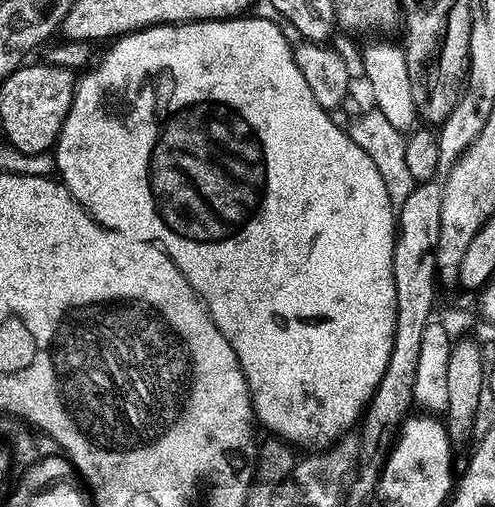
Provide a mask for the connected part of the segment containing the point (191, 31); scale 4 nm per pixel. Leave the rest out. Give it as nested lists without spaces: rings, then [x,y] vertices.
[[[237,17],[237,18],[235,18],[235,19],[205,19],[205,20],[203,20],[203,21],[197,21],[197,22],[195,22],[195,23],[177,23],[177,24],[175,24],[175,23],[165,23],[165,24],[163,24],[163,25],[161,25],[161,26],[159,26],[159,27],[146,27],[146,28],[144,28],[144,30],[143,30],[143,31],[129,31],[129,32],[128,32],[128,34],[126,34],[126,35],[121,35],[121,36],[119,36],[119,38],[117,38],[117,39],[116,39],[116,40],[115,40],[115,41],[112,41],[112,42],[109,42],[109,43],[108,43],[108,44],[107,44],[107,47],[108,47],[108,52],[106,52],[106,53],[105,53],[105,55],[104,55],[104,56],[102,56],[102,57],[101,57],[101,59],[100,59],[100,60],[98,60],[98,61],[97,61],[97,63],[96,63],[96,64],[95,64],[95,62],[93,62],[93,63],[92,63],[92,64],[91,64],[91,66],[89,66],[89,67],[88,67],[88,68],[87,68],[87,70],[85,70],[85,71],[84,71],[84,72],[83,72],[83,74],[85,74],[85,75],[84,75],[84,76],[83,76],[83,75],[82,75],[82,74],[81,74],[81,75],[80,75],[80,76],[79,76],[79,78],[77,78],[77,81],[76,81],[76,88],[75,88],[75,89],[74,89],[74,97],[73,97],[73,98],[72,98],[72,104],[71,104],[71,105],[70,105],[70,109],[69,109],[69,110],[68,110],[68,112],[67,112],[67,113],[66,113],[66,117],[65,117],[65,118],[64,118],[64,124],[63,124],[63,125],[62,125],[62,129],[61,129],[61,130],[60,130],[60,135],[59,135],[59,136],[58,136],[58,137],[57,137],[57,139],[56,139],[56,145],[55,145],[55,148],[54,148],[54,171],[55,171],[55,174],[56,174],[56,175],[57,175],[57,176],[58,176],[58,178],[59,178],[59,180],[60,180],[60,182],[61,182],[61,183],[63,183],[63,184],[64,184],[64,188],[65,188],[65,189],[66,189],[66,190],[67,190],[67,191],[68,191],[68,192],[70,192],[70,193],[71,193],[71,194],[72,194],[72,195],[73,195],[73,196],[74,196],[74,197],[75,197],[75,198],[76,198],[76,200],[77,200],[77,201],[79,201],[79,203],[80,203],[80,204],[81,204],[81,205],[82,205],[82,206],[83,206],[83,207],[84,207],[84,208],[86,208],[86,210],[88,210],[88,214],[89,214],[89,215],[91,215],[91,216],[92,216],[92,218],[93,218],[93,219],[95,219],[95,220],[96,220],[96,222],[98,222],[98,223],[101,223],[101,225],[103,225],[103,227],[105,227],[105,228],[106,228],[106,229],[110,229],[110,230],[111,230],[111,231],[117,231],[117,232],[118,232],[118,233],[122,233],[122,237],[130,237],[130,238],[131,238],[131,239],[133,239],[133,240],[134,240],[134,241],[142,241],[142,242],[143,242],[143,243],[155,243],[155,244],[156,244],[156,246],[157,246],[157,247],[163,247],[163,248],[164,248],[164,251],[165,251],[165,253],[166,253],[166,254],[167,254],[167,255],[169,255],[169,256],[170,256],[170,257],[171,257],[171,258],[172,258],[172,260],[173,260],[173,261],[174,261],[174,265],[178,265],[178,269],[179,269],[179,270],[180,270],[180,271],[181,271],[181,273],[182,273],[182,274],[184,274],[184,276],[185,276],[185,277],[186,277],[186,281],[190,281],[190,285],[191,285],[191,286],[192,286],[192,288],[194,288],[194,290],[195,290],[195,291],[197,291],[197,293],[199,293],[199,294],[200,294],[200,299],[201,299],[201,301],[202,301],[202,302],[204,302],[204,303],[205,303],[205,305],[207,305],[207,307],[208,307],[208,312],[209,312],[209,313],[210,313],[210,317],[211,317],[211,318],[212,318],[212,320],[213,320],[213,321],[214,321],[214,325],[218,325],[218,329],[219,329],[219,330],[220,330],[220,332],[221,332],[221,333],[222,333],[222,337],[226,337],[226,341],[230,341],[230,345],[231,345],[231,346],[232,346],[232,348],[233,348],[233,349],[234,349],[234,353],[235,353],[235,354],[236,354],[236,356],[237,356],[237,357],[238,357],[238,361],[239,361],[239,362],[240,362],[240,367],[241,367],[241,369],[243,369],[243,370],[244,370],[244,375],[245,375],[245,376],[246,376],[246,378],[247,378],[247,379],[248,379],[248,388],[249,388],[249,389],[250,389],[250,393],[251,393],[251,394],[252,394],[252,409],[253,409],[253,412],[254,412],[254,415],[255,415],[255,418],[256,418],[256,419],[257,419],[257,420],[258,420],[258,423],[259,423],[259,426],[260,426],[260,427],[261,427],[261,428],[264,428],[264,427],[269,427],[269,429],[270,429],[270,430],[272,430],[272,431],[269,431],[269,432],[271,432],[271,434],[272,434],[272,435],[273,435],[273,436],[276,436],[276,437],[281,437],[281,438],[283,438],[283,439],[287,439],[287,440],[288,440],[288,441],[289,441],[289,442],[292,442],[292,443],[295,443],[295,444],[298,444],[298,445],[299,445],[299,443],[316,443],[316,444],[312,444],[312,445],[331,445],[331,444],[333,444],[333,443],[335,443],[335,442],[336,442],[336,440],[337,440],[337,439],[339,439],[339,438],[340,438],[340,436],[341,436],[341,435],[343,435],[343,434],[345,434],[345,432],[347,432],[347,431],[348,431],[348,430],[349,430],[349,428],[351,428],[351,427],[348,427],[348,426],[350,426],[350,425],[351,425],[351,423],[352,423],[352,422],[354,422],[354,421],[355,421],[355,419],[356,419],[356,422],[357,422],[357,419],[358,419],[358,418],[359,418],[359,417],[360,417],[360,416],[361,416],[361,415],[362,415],[362,414],[363,414],[363,413],[364,413],[364,412],[365,412],[365,409],[366,409],[366,406],[367,406],[367,405],[368,405],[368,403],[369,403],[369,402],[370,402],[370,400],[371,400],[371,399],[372,399],[372,395],[373,395],[373,393],[374,393],[374,392],[376,392],[376,387],[377,387],[377,385],[379,385],[379,384],[380,384],[380,382],[381,382],[381,381],[382,381],[382,373],[383,373],[383,372],[384,372],[384,367],[385,367],[385,366],[386,366],[386,364],[388,364],[388,362],[389,362],[389,361],[390,361],[390,349],[391,349],[391,348],[392,348],[392,342],[393,342],[393,341],[394,341],[394,329],[395,329],[395,328],[396,328],[396,298],[395,298],[395,297],[394,297],[394,273],[393,273],[393,272],[392,272],[392,254],[393,254],[393,253],[394,253],[394,249],[395,249],[395,248],[396,248],[396,232],[397,232],[397,230],[398,230],[398,215],[397,215],[397,212],[396,212],[396,211],[395,211],[395,210],[394,210],[394,204],[392,204],[392,202],[391,202],[391,201],[390,201],[390,193],[386,193],[386,181],[382,181],[382,173],[378,173],[378,165],[374,165],[374,161],[370,161],[370,157],[366,157],[366,153],[362,153],[362,149],[358,149],[358,145],[354,145],[354,141],[353,141],[353,140],[352,140],[352,139],[351,139],[351,138],[350,138],[350,137],[349,137],[349,135],[348,135],[348,133],[347,133],[347,130],[345,130],[345,128],[344,128],[344,127],[343,127],[343,126],[341,126],[341,127],[339,127],[339,125],[338,125],[338,124],[336,124],[336,123],[335,123],[335,121],[334,121],[334,120],[332,120],[332,119],[331,119],[331,117],[330,117],[330,116],[328,116],[328,115],[331,115],[331,114],[329,114],[329,112],[328,112],[328,111],[327,111],[327,110],[326,110],[326,109],[325,109],[325,107],[323,107],[323,106],[322,106],[322,105],[318,105],[318,101],[314,101],[314,93],[310,93],[310,85],[306,85],[306,77],[302,77],[302,69],[298,69],[298,65],[297,65],[297,64],[296,64],[296,52],[295,52],[295,50],[294,50],[294,47],[293,47],[293,44],[291,44],[291,45],[290,45],[290,44],[288,44],[288,39],[287,39],[287,37],[286,37],[286,36],[284,36],[284,31],[285,31],[285,28],[284,28],[284,27],[283,27],[283,26],[281,26],[281,24],[280,24],[280,23],[279,23],[279,22],[276,22],[276,23],[277,23],[277,24],[276,24],[276,23],[271,23],[271,21],[270,21],[270,20],[268,20],[268,19],[248,19],[248,18],[249,18],[249,17]]]

